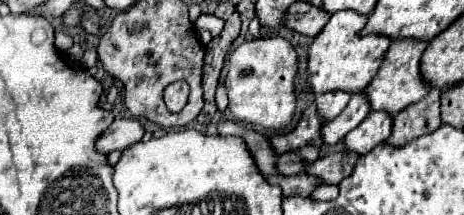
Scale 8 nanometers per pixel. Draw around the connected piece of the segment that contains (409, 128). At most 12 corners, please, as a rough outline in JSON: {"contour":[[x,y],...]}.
{"contour":[[439,91],[393,117],[391,147],[441,125]]}

